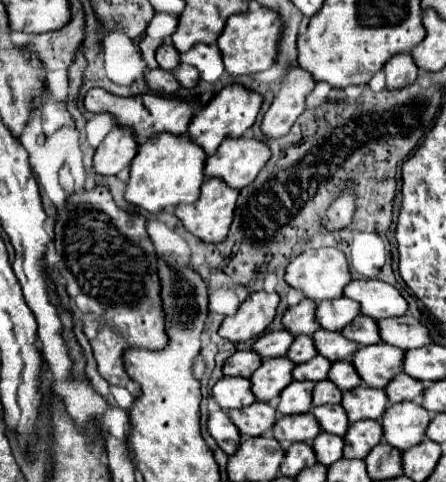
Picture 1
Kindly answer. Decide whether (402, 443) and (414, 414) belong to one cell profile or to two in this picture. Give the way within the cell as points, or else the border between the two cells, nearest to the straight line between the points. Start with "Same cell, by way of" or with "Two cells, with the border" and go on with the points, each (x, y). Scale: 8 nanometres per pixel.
Same cell, by way of (392, 425)

